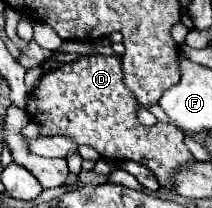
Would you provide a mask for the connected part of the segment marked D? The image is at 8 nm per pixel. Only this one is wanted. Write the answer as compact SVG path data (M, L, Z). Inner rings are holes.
M90 55L74 63L60 65L42 75L36 89L28 95L26 113L40 125L40 135L64 135L76 145L88 145L98 151L102 159L136 161L148 167L162 187L172 189L170 177L174 171L192 161L192 153L184 145L184 133L170 127L144 127L136 117L136 99L124 89L122 65L116 55Z

